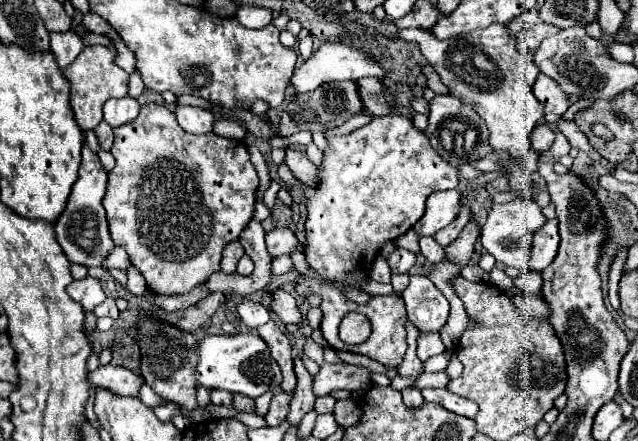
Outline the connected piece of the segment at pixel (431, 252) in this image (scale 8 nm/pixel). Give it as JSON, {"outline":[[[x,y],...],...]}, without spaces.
{"outline":[[[421,237],[421,239],[419,239],[419,245],[421,245],[421,253],[423,253],[431,263],[439,263],[439,261],[445,257],[443,247],[441,247],[433,237]]]}

